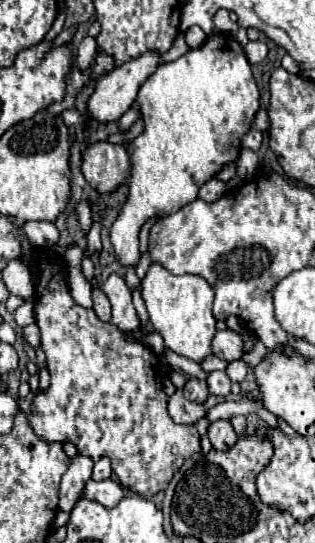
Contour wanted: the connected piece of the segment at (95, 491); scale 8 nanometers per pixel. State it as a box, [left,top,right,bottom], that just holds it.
[84,480,124,508]

